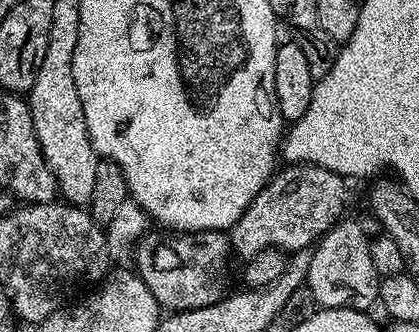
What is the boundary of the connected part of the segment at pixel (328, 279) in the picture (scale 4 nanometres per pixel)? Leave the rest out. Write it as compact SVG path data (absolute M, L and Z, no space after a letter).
M342 219L333 225L310 251L310 269L305 280L313 301L321 308L369 306L378 303L379 277L371 262L371 240L353 220Z

